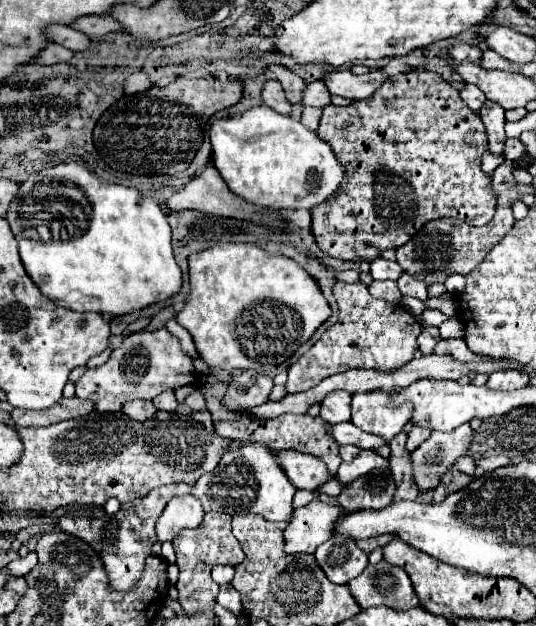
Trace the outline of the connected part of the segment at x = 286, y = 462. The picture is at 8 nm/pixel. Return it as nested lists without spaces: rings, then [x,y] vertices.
[[[278,451],[278,461],[298,489],[310,489],[316,493],[324,483],[336,479],[336,475],[328,475],[324,461],[316,459],[314,455],[298,453],[298,451]]]

